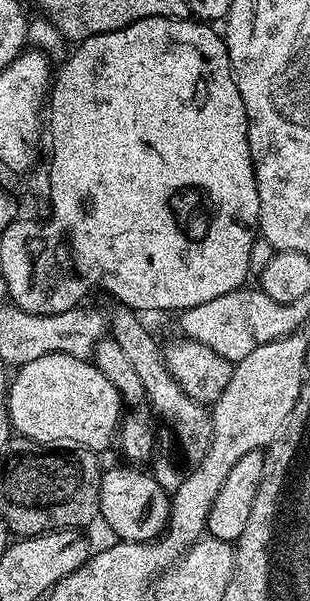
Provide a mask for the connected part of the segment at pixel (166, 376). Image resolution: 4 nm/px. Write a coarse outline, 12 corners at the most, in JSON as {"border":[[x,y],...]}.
{"border":[[114,305],[109,334],[190,467],[212,445],[211,408],[166,368],[139,312]]}

